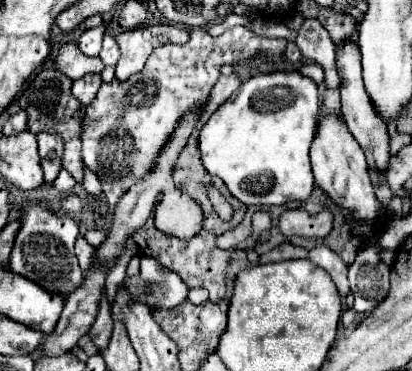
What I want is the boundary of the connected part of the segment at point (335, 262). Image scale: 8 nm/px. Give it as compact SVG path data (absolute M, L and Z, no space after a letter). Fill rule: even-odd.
M317 245L315 249L309 251L309 259L325 269L333 283L337 285L337 291L341 297L349 295L349 281L347 281L347 265L339 255L335 255L327 245Z

